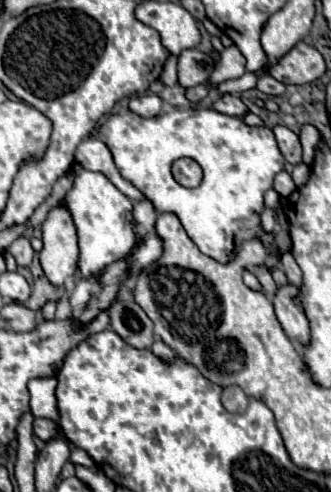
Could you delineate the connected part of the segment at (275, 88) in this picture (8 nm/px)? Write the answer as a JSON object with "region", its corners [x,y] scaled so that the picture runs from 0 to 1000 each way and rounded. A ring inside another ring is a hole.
{"region":[[[792,150],[792,154],[779,159],[773,179],[779,179],[785,187],[810,191],[810,195],[840,195],[840,191],[858,191],[858,171],[846,171],[840,163],[828,163],[828,159],[822,159],[822,154],[810,154],[810,150]]]}

